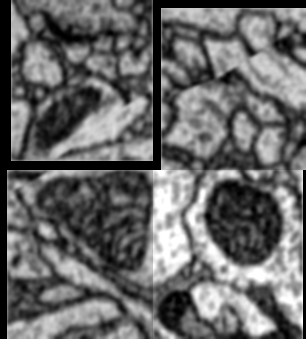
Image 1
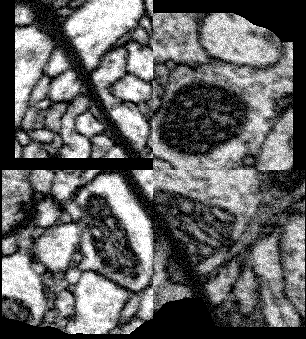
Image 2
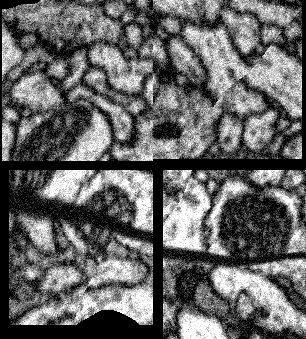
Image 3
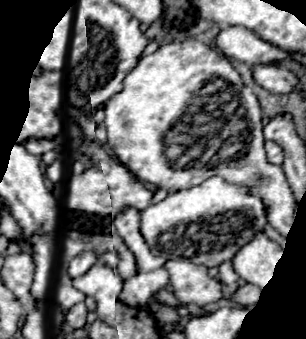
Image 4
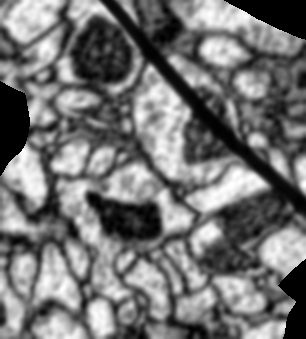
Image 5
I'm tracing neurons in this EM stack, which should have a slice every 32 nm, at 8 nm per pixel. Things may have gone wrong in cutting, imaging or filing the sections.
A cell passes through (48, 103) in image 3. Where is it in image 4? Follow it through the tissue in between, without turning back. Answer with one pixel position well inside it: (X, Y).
(192, 284)

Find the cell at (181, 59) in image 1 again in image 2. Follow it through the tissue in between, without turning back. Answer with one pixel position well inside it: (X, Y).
(67, 86)

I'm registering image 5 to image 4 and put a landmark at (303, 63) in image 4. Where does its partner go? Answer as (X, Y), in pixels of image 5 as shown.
(286, 67)

